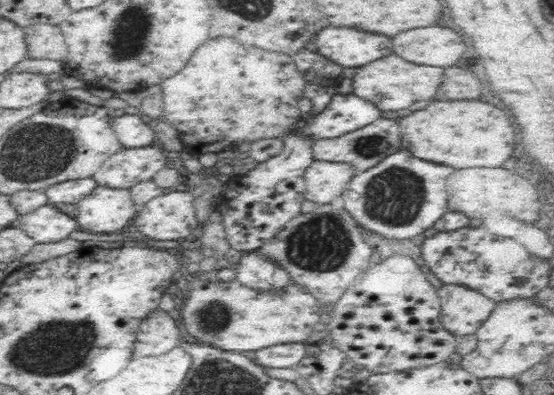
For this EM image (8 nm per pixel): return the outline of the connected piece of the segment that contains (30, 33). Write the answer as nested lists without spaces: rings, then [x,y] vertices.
[[[37,25],[28,27],[27,35],[28,57],[64,60],[67,46],[63,40],[60,27]]]

